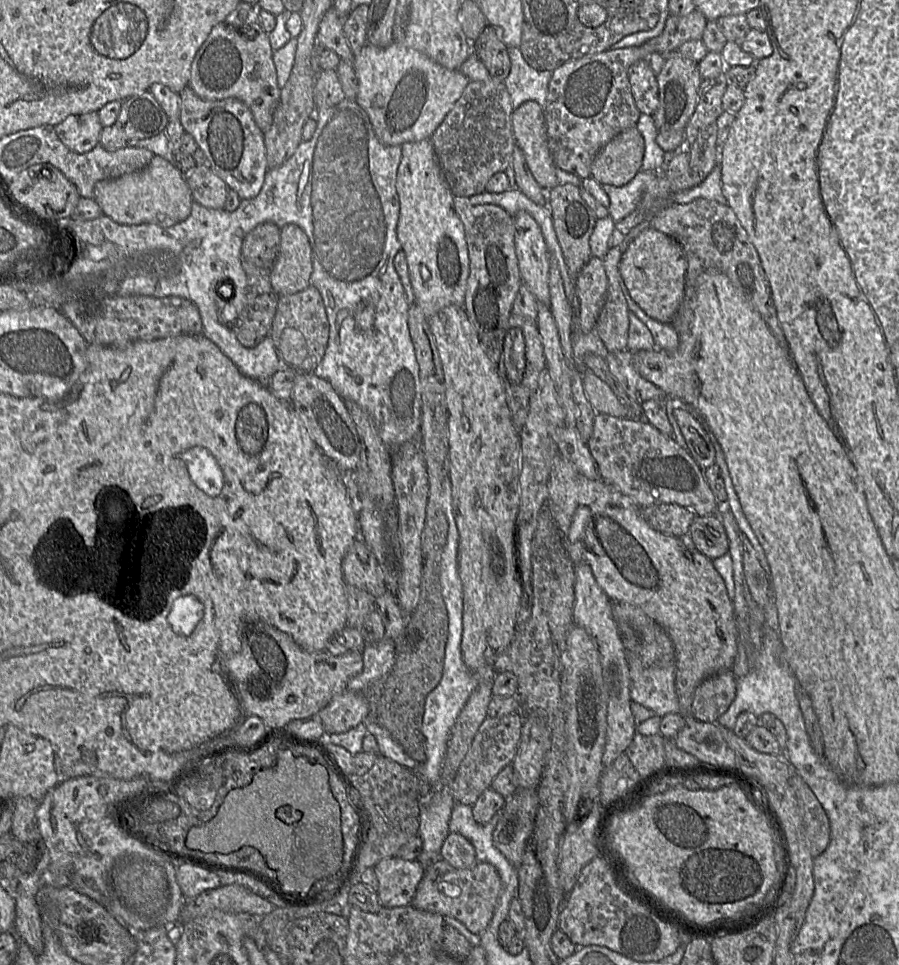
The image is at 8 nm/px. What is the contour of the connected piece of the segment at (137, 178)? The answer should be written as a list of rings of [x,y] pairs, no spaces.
[[[158,155],[141,170],[97,182],[93,199],[101,207],[103,215],[119,224],[156,224],[161,227],[186,220],[194,201],[185,175],[173,163]]]

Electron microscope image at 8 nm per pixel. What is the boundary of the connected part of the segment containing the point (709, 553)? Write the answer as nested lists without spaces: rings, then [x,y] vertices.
[[[715,514],[695,516],[687,536],[693,547],[708,557],[717,559],[729,551],[729,541],[725,528]]]

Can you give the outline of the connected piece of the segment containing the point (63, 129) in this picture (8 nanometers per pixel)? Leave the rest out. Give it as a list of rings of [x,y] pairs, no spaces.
[[[98,112],[69,115],[55,126],[62,143],[79,154],[87,153],[99,144],[102,129]]]

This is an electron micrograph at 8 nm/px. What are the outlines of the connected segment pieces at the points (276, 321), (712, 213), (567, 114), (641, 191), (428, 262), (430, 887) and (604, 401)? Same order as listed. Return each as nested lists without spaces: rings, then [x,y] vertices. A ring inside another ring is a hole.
[[[310,284],[303,291],[279,296],[269,336],[283,367],[291,367],[301,373],[316,373],[327,348],[329,329],[322,296],[318,289]]]
[[[698,198],[685,204],[674,203],[654,215],[649,223],[650,228],[677,241],[688,261],[684,299],[672,323],[679,337],[689,331],[693,321],[698,277],[707,270],[717,270],[729,278],[760,314],[778,342],[788,348],[758,251],[728,204],[720,204],[705,198]]]
[[[698,9],[685,16],[669,15],[663,32],[640,46],[610,49],[568,61],[555,69],[548,85],[544,114],[548,146],[556,168],[575,174],[581,179],[591,177],[591,165],[597,153],[620,132],[636,127],[641,115],[631,91],[628,76],[630,67],[637,61],[645,60],[652,53],[665,55],[677,51],[689,40],[701,40],[707,22],[706,17]]]
[[[640,171],[624,186],[602,185],[610,200],[609,216],[615,222],[628,216],[637,208],[644,194],[651,190],[656,182],[657,173]]]
[[[431,139],[401,145],[402,157],[397,170],[396,190],[400,201],[397,237],[406,255],[415,303],[426,318],[447,306],[462,307],[469,276],[469,256],[464,225],[454,207],[454,195],[438,163]]]
[[[438,859],[425,869],[411,905],[419,910],[455,918],[470,932],[480,935],[493,916],[500,892],[501,880],[491,864],[477,862],[471,868],[458,869]]]
[[[586,367],[583,369],[583,384],[588,400],[597,414],[629,417],[627,408],[619,401],[610,386]]]

